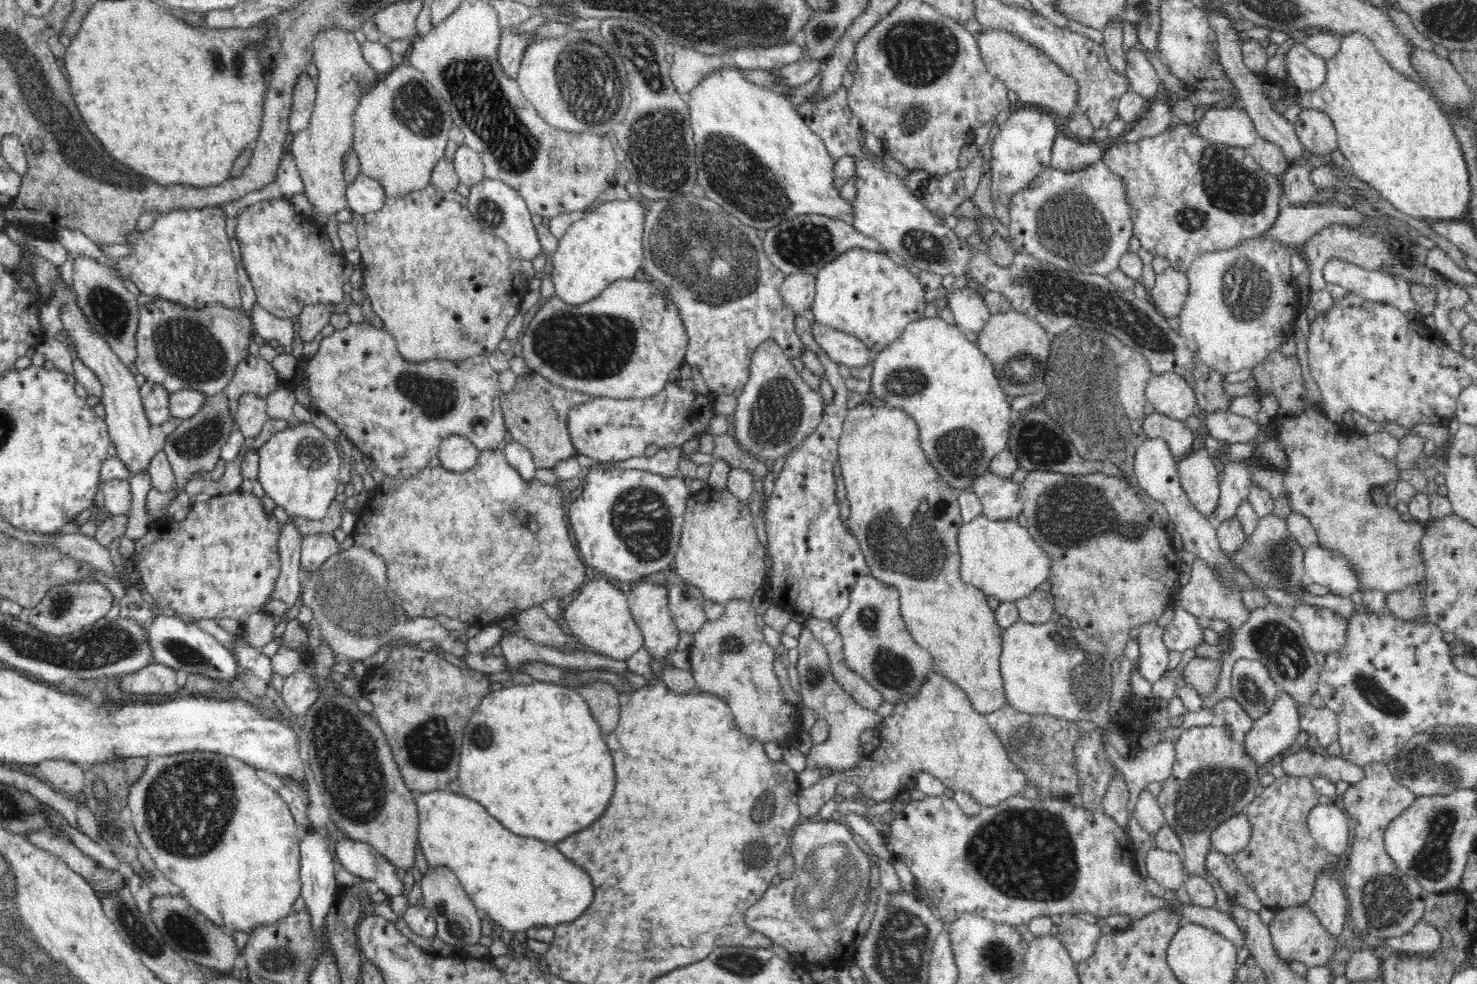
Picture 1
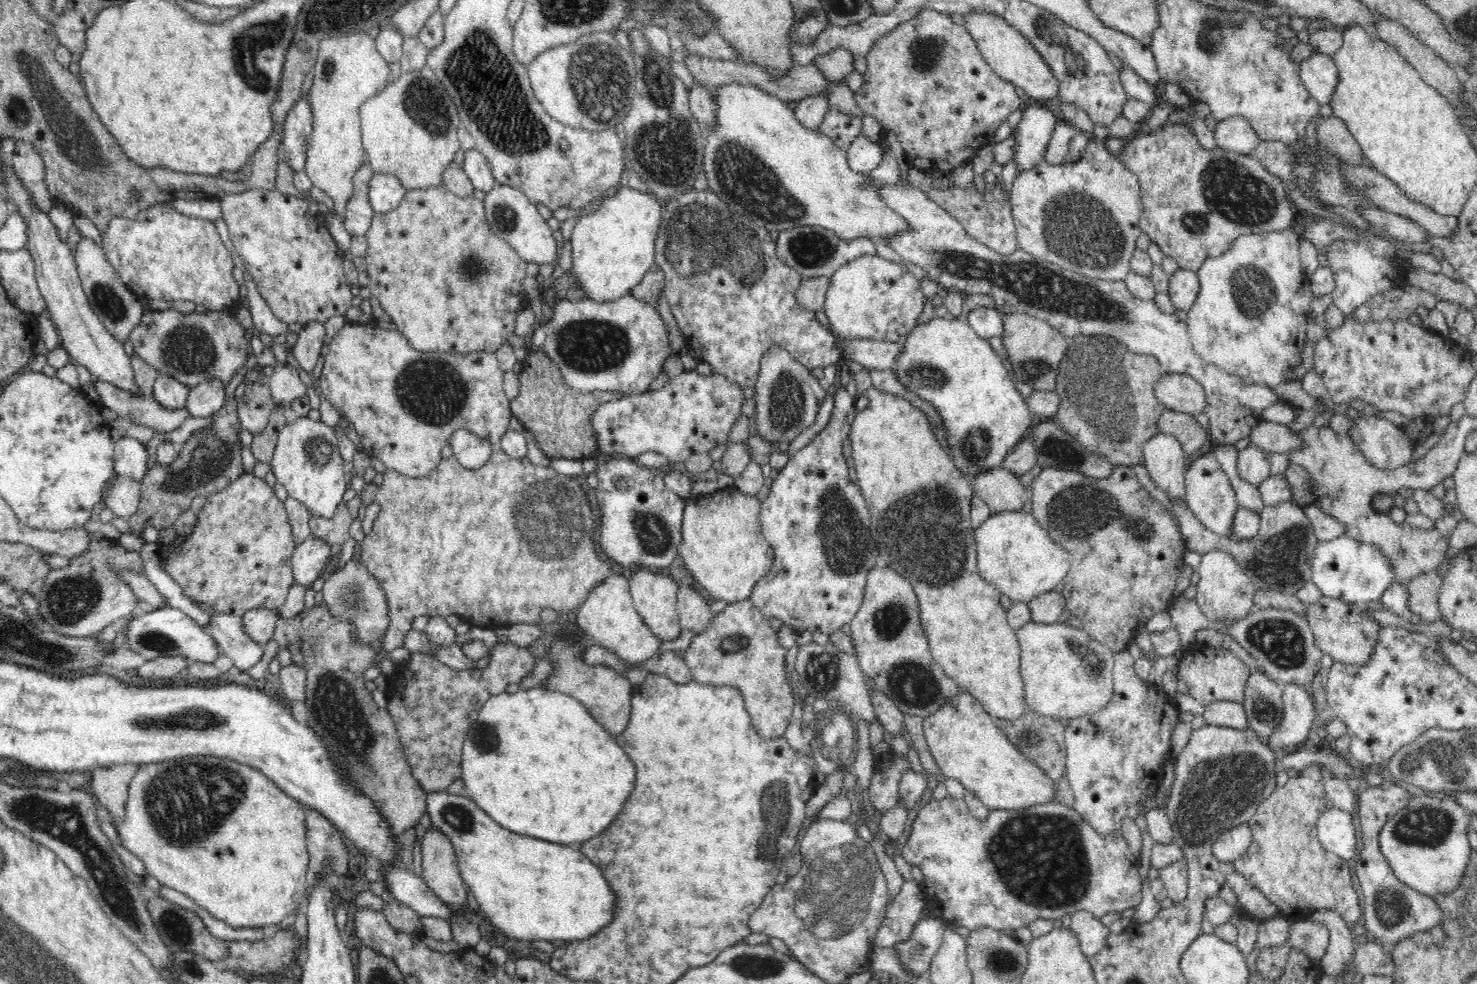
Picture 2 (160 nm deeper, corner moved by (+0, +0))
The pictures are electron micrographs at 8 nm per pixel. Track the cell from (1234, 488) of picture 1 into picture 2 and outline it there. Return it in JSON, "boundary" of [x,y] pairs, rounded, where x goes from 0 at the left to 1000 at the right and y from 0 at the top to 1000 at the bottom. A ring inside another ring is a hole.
{"boundary":[[[845,453],[839,458],[838,483],[847,494],[853,495],[859,486],[860,470],[856,465],[856,459],[850,453]]]}

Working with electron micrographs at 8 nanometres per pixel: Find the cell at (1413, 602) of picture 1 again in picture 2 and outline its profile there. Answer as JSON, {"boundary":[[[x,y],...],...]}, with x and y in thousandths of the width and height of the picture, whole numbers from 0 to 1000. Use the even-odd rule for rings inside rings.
{"boundary":[[[970,580],[956,586],[952,592],[954,624],[961,624],[961,630],[965,632],[976,629],[976,625],[975,625],[976,621],[974,615],[976,589],[978,586]]]}

